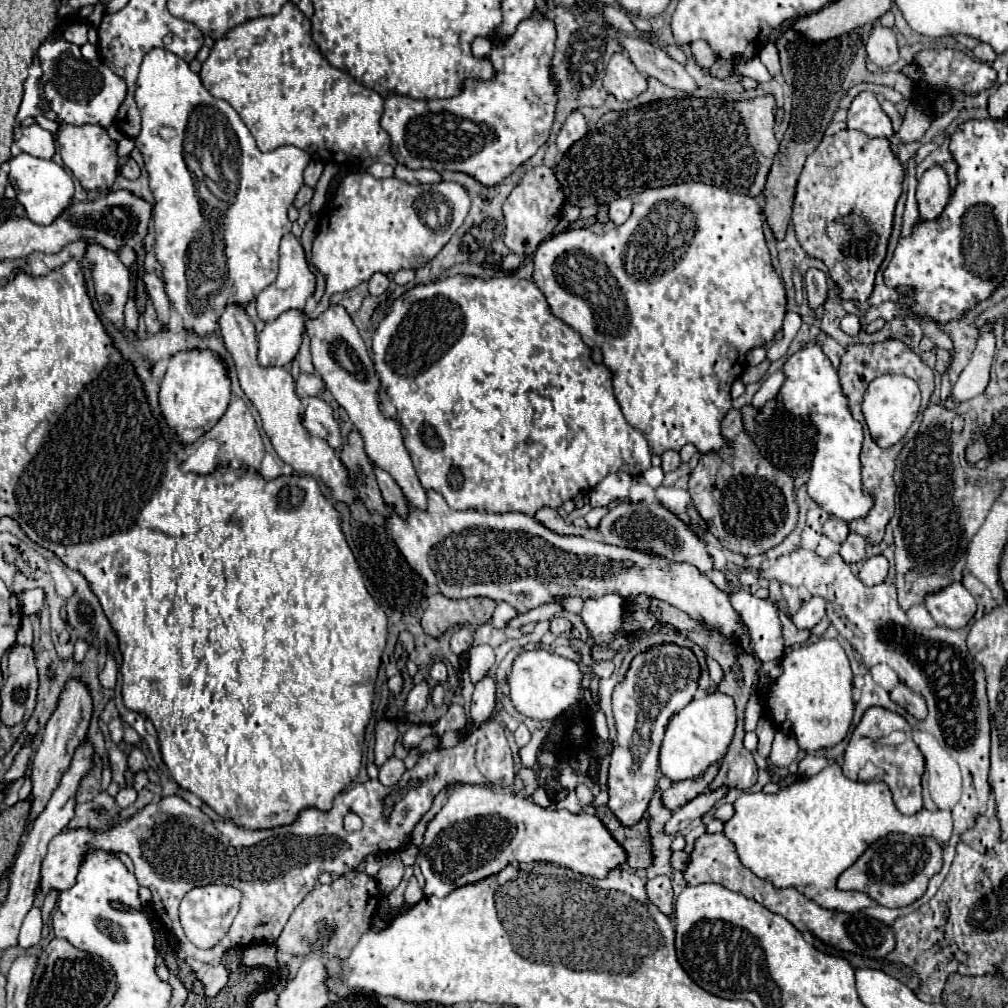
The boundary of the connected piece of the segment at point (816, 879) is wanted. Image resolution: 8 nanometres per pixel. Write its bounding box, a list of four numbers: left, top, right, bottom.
[723,764,951,912]

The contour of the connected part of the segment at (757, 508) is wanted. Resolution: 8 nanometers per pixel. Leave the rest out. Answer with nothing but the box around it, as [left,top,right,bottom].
[689,410,797,556]

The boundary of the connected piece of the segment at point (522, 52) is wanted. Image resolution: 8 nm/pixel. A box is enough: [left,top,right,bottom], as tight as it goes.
[381,12,555,184]

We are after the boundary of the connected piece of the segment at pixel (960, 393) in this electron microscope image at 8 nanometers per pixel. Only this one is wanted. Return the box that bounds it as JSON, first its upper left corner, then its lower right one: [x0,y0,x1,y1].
[951,322,995,402]

